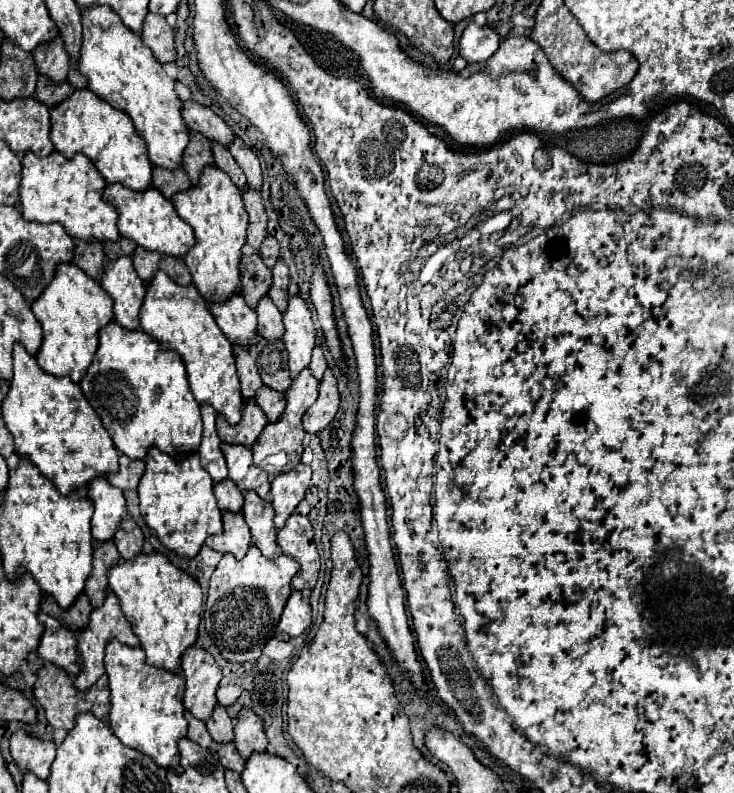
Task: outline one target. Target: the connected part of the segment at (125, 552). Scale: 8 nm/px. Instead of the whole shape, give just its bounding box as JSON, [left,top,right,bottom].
[113,516,143,560]

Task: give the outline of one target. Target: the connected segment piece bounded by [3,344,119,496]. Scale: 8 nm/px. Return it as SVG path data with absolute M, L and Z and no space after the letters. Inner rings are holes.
M15 344L13 348L13 380L11 390L3 400L3 422L7 430L13 434L15 452L27 458L33 466L37 466L41 474L47 480L51 480L63 496L87 486L91 480L99 476L109 476L119 470L119 452L115 450L109 432L103 428L101 418L85 400L81 388L73 384L69 378L57 378L43 372L37 360L29 356L21 344Z

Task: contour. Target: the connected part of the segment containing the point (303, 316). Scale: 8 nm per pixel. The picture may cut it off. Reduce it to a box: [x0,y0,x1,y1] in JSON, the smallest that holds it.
[283,296,317,376]

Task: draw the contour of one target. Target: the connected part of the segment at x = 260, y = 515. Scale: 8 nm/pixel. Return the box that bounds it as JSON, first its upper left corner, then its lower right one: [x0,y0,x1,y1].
[243,492,277,558]

